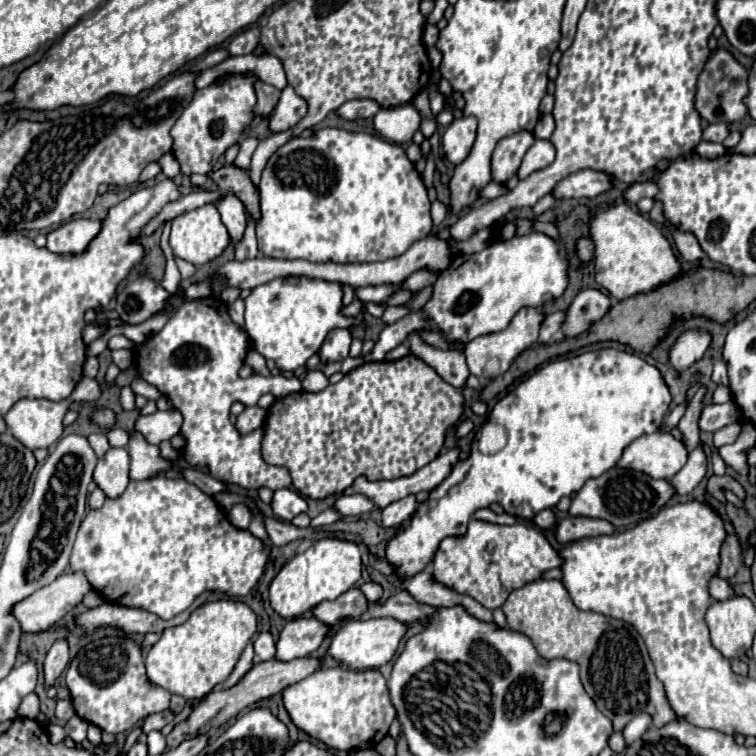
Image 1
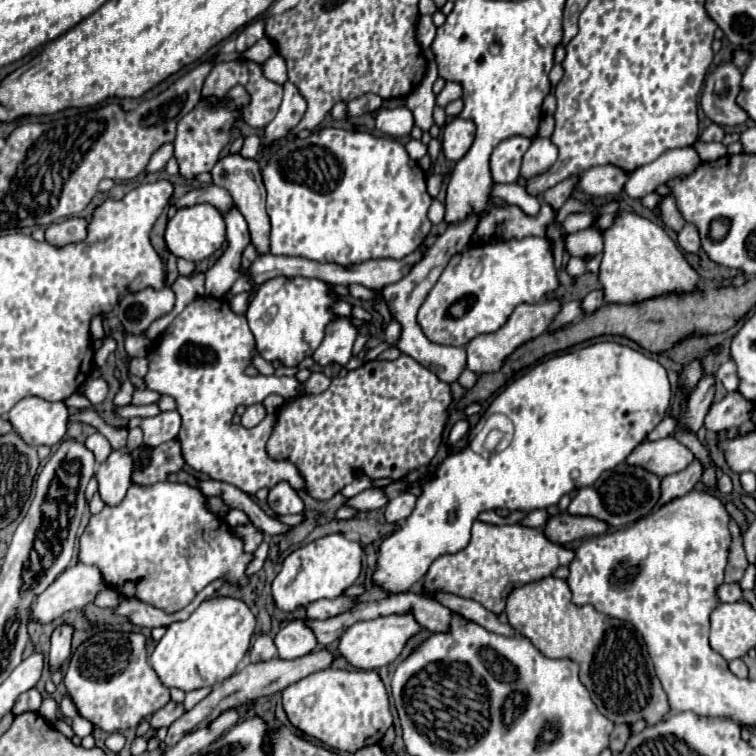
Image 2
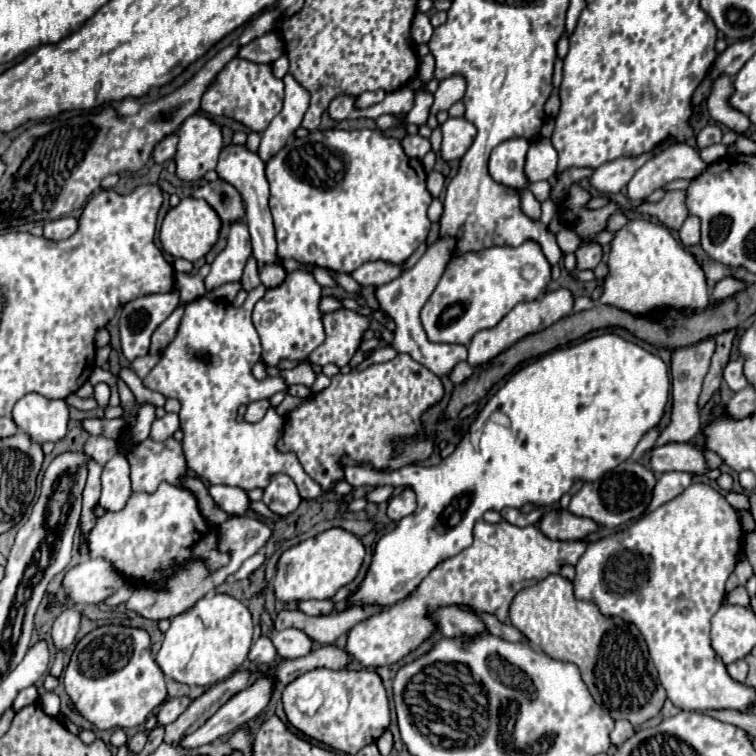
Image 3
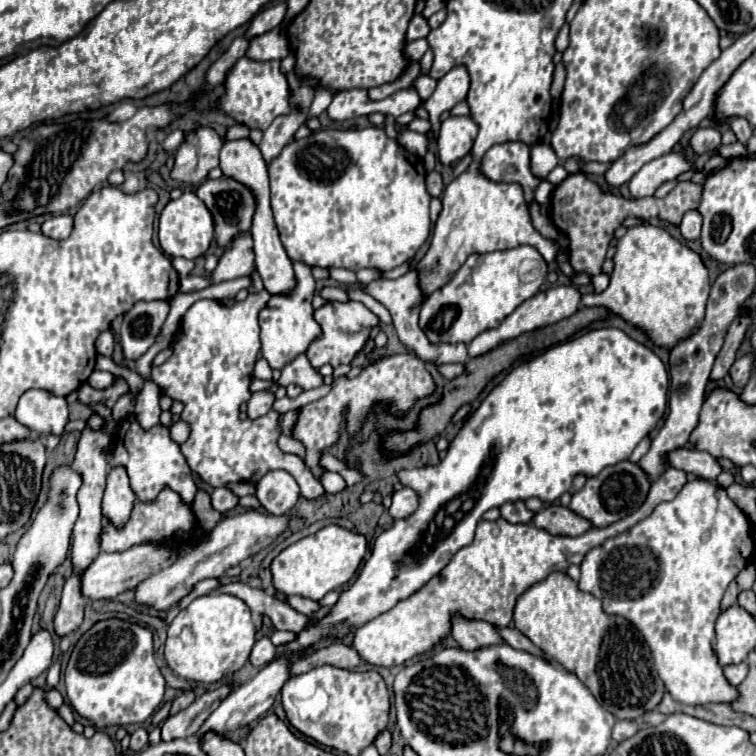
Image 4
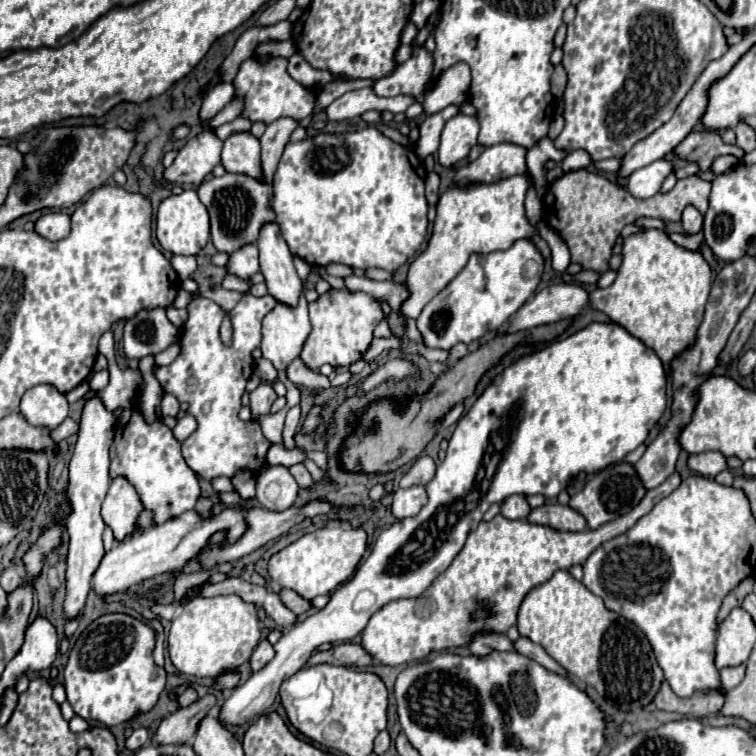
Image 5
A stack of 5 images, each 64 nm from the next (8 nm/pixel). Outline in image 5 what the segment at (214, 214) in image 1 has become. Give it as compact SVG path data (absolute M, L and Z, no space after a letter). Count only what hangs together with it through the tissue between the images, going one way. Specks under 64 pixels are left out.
M188 188L182 194L172 194L164 198L158 206L158 216L156 216L156 238L160 246L172 254L198 254L208 238L210 238L210 220L208 220L208 210L200 202L196 190Z

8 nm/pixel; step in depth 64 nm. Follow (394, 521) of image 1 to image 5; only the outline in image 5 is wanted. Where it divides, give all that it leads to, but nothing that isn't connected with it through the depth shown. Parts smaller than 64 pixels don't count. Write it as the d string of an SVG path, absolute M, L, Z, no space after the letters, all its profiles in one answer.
M398 488L394 492L392 514L398 520L408 518L408 516L416 516L426 502L428 502L428 494L424 488Z

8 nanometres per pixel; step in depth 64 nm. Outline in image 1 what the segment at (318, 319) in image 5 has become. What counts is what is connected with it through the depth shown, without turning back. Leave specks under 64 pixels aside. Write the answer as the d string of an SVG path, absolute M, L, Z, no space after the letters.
M336 328L336 330L330 330L328 332L328 338L324 340L318 356L320 356L320 362L322 364L328 364L328 362L342 362L344 358L348 358L348 352L350 352L350 342L352 342L352 334L348 328Z

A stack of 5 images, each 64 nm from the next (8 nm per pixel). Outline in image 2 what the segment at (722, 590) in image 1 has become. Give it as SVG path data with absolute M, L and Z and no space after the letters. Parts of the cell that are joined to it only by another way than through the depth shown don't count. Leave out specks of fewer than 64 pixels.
M722 584L718 594L720 594L722 602L740 602L740 600L744 600L740 584Z

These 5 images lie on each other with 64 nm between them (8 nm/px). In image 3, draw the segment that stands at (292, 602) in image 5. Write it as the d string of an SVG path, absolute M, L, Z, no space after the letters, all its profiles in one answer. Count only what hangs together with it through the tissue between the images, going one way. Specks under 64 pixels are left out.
M304 600L304 602L296 602L298 610L302 610L308 616L320 616L320 614L328 614L332 610L332 602L330 600Z

